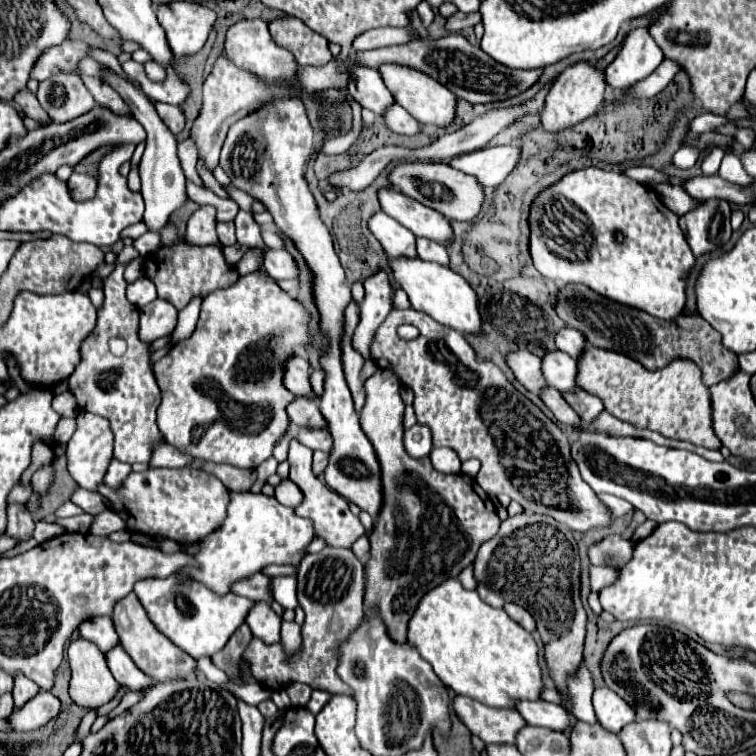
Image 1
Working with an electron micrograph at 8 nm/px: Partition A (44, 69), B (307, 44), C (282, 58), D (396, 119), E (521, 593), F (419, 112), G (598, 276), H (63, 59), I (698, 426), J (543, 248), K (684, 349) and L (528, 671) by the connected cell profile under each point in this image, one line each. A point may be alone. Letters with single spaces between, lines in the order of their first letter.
A H
B
C
D
E
F
G J
I
K
L

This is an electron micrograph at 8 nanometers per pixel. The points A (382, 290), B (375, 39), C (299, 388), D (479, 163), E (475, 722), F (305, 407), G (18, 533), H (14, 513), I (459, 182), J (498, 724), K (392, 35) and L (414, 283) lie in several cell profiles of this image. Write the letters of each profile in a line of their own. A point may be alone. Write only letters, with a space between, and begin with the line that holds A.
A
B K
C
D
E J
F
G H
I
L

